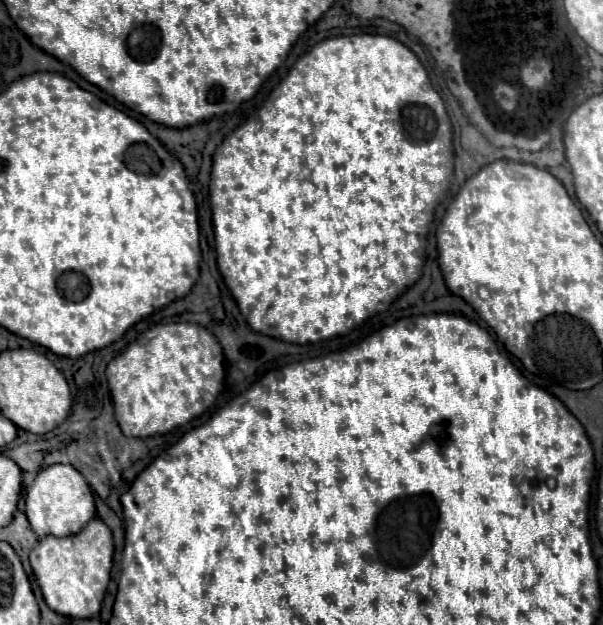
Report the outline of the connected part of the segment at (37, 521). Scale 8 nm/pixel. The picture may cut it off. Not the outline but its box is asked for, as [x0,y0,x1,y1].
[25,465,95,537]

